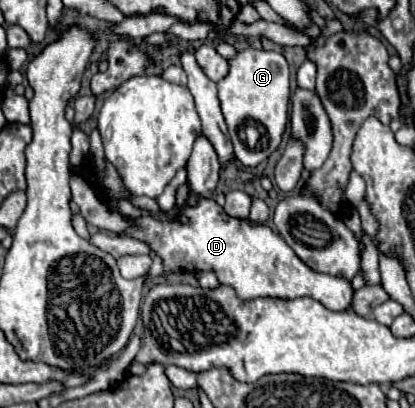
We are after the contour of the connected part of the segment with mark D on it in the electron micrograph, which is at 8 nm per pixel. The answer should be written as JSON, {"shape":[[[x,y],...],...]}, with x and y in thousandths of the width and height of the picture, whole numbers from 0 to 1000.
{"shape":[[[434,456],[424,475],[424,510],[458,534],[458,549],[429,544],[381,544],[371,534],[337,534],[328,554],[308,559],[304,574],[357,593],[366,618],[395,637],[395,667],[520,667],[530,696],[549,696],[569,711],[583,735],[612,735],[627,725],[708,735],[728,725],[747,725],[776,740],[790,760],[805,765],[843,765],[843,740],[853,725],[853,706],[839,686],[814,676],[790,676],[747,662],[689,593],[660,574],[636,549],[612,549],[602,539],[578,539],[549,529],[535,505],[525,505],[511,485],[482,490],[467,510],[434,510],[453,475],[453,456]]]}

